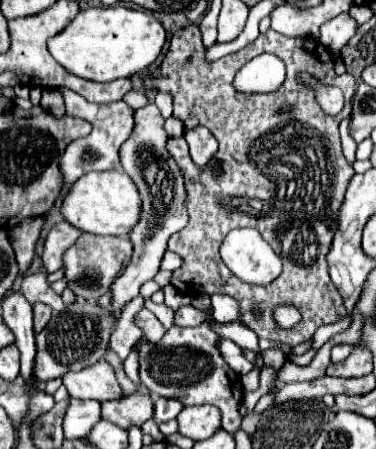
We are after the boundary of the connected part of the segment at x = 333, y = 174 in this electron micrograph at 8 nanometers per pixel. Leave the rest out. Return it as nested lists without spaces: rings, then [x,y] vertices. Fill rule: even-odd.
[[[189,24],[181,28],[179,32],[173,34],[169,52],[161,66],[153,70],[149,76],[143,78],[143,86],[147,90],[157,90],[157,92],[167,92],[173,98],[173,116],[183,122],[183,128],[195,128],[195,126],[205,126],[209,128],[215,138],[219,138],[219,150],[213,160],[209,160],[205,166],[197,166],[187,150],[187,142],[183,136],[179,138],[169,138],[167,140],[167,152],[171,158],[177,160],[183,176],[185,176],[185,188],[187,188],[187,210],[189,210],[189,224],[185,230],[177,232],[169,240],[169,250],[177,252],[183,260],[183,264],[173,272],[171,284],[187,294],[187,296],[197,296],[197,294],[227,294],[239,300],[241,312],[251,316],[251,322],[247,324],[251,330],[255,330],[257,336],[273,340],[273,342],[283,342],[287,346],[297,346],[303,340],[311,338],[313,332],[323,326],[339,320],[345,316],[345,306],[343,300],[333,286],[325,262],[325,254],[329,252],[331,240],[333,240],[333,230],[337,226],[337,212],[343,202],[345,188],[349,184],[349,178],[355,174],[351,164],[343,158],[341,154],[341,142],[339,142],[339,124],[343,118],[351,114],[351,96],[355,92],[355,80],[351,74],[335,74],[335,64],[329,58],[327,62],[321,62],[319,56],[311,50],[307,50],[303,44],[319,44],[311,42],[307,38],[289,38],[283,36],[275,30],[267,30],[261,34],[253,44],[247,48],[225,56],[221,60],[209,62],[205,60],[205,46],[201,40],[201,30],[197,24]],[[271,52],[279,56],[287,64],[287,78],[283,86],[277,92],[271,94],[241,94],[233,88],[233,78],[237,70],[249,62],[251,58]],[[299,72],[311,72],[325,84],[337,86],[345,94],[345,106],[337,116],[325,114],[319,104],[315,102],[315,96],[311,90],[301,86],[297,82]],[[233,228],[255,228],[259,234],[271,244],[271,248],[283,258],[283,274],[275,280],[275,284],[269,286],[247,286],[241,282],[231,270],[223,264],[219,256],[219,246],[221,240],[227,236],[229,230]],[[275,304],[295,304],[301,312],[301,322],[293,326],[291,330],[281,330],[273,322],[271,308]],[[253,310],[259,310],[255,314]]]

